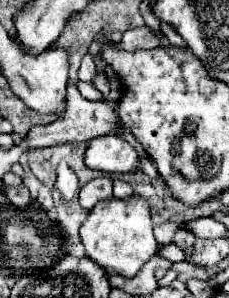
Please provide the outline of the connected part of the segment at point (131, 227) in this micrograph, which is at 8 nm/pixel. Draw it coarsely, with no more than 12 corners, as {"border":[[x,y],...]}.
{"border":[[137,196],[95,206],[81,224],[87,258],[133,278],[157,254]]}

